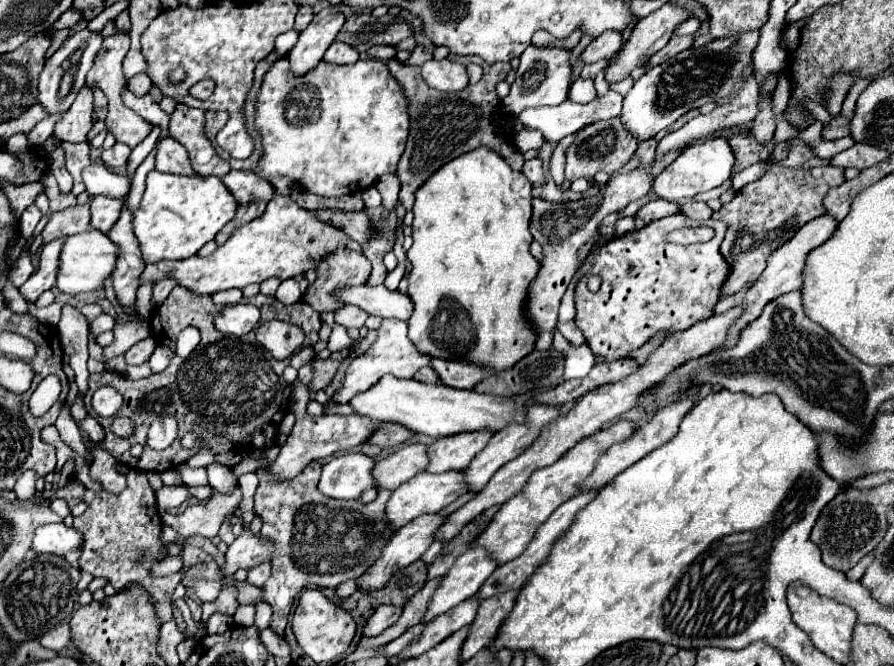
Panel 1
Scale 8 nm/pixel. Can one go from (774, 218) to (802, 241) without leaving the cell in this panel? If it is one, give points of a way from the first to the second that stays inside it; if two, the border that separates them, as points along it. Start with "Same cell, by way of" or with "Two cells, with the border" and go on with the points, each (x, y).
Two cells, with the border (747, 289), (754, 285), (762, 276), (762, 273), (766, 270), (770, 255), (776, 249), (790, 241), (802, 225), (825, 214)

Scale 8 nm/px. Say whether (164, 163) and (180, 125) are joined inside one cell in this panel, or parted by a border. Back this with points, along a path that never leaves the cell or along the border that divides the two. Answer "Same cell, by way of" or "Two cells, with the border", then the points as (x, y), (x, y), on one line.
Two cells, with the border (169, 134), (186, 148), (186, 151), (189, 155), (189, 159), (191, 161), (191, 166), (194, 168), (195, 172)

